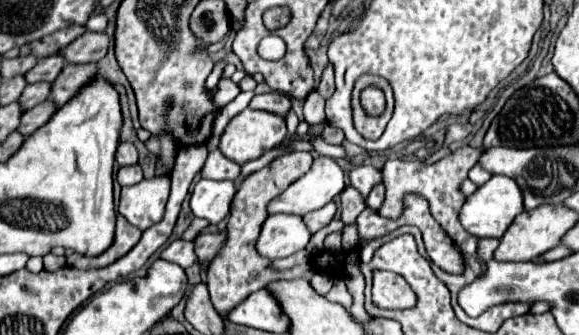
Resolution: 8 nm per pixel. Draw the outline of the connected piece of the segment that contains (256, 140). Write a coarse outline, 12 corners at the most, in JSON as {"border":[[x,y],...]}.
{"border":[[245,108],[219,150],[239,166],[287,136],[285,118]]}

